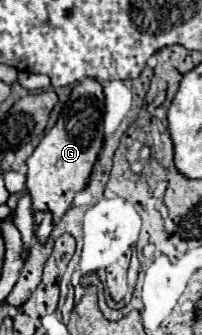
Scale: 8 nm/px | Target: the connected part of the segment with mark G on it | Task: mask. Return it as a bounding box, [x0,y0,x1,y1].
[26,77,104,223]

